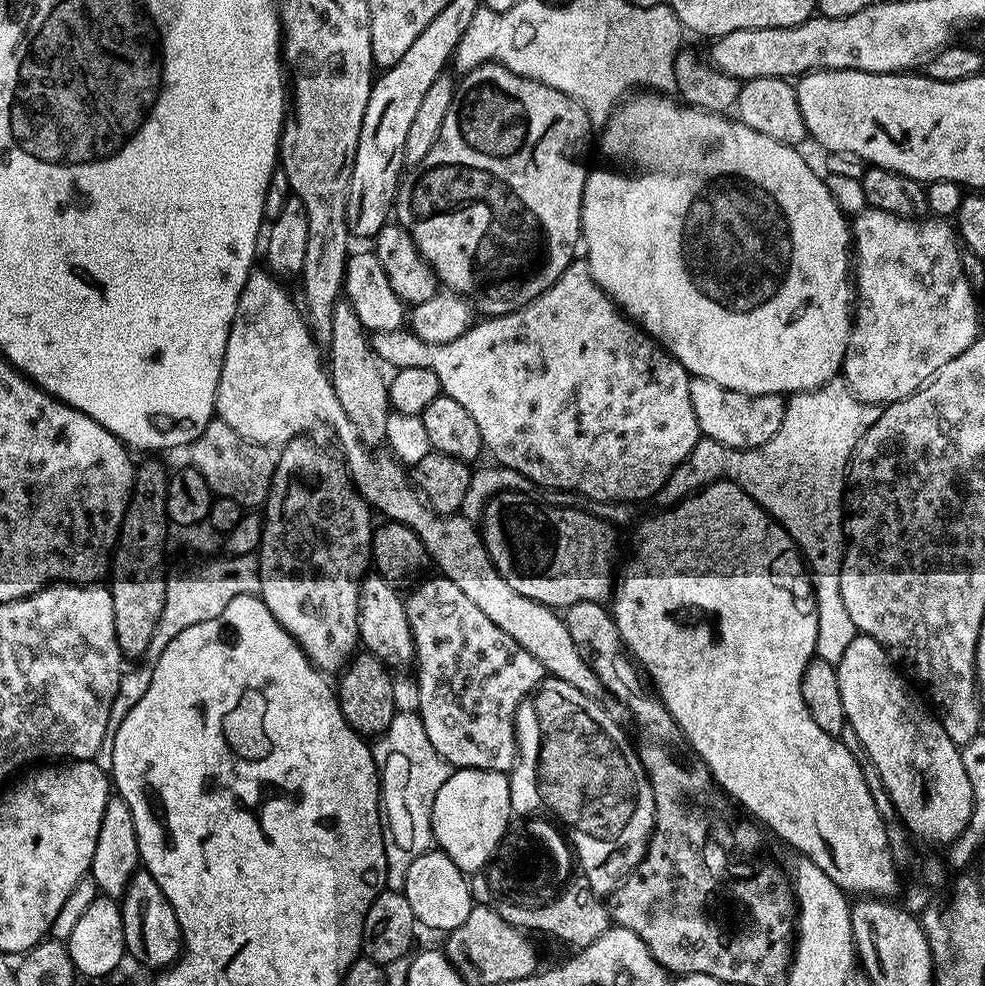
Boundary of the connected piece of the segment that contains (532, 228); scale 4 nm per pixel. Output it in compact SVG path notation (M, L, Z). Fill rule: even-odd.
M480 64L476 68L467 69L461 76L464 77L459 77L450 110L446 110L446 122L442 122L442 130L438 134L438 142L430 146L430 152L426 154L426 158L422 158L422 162L411 165L403 173L400 186L396 189L394 220L410 234L410 238L414 238L421 258L436 272L437 281L447 291L464 297L481 317L505 316L522 310L527 304L537 300L547 288L554 286L554 282L562 278L566 266L570 266L577 255L576 244L578 248L582 240L582 198L590 171L589 165L584 165L583 156L588 148L590 125L586 110L574 97L562 94L562 90L554 90L537 80L514 74L514 70L504 64Z

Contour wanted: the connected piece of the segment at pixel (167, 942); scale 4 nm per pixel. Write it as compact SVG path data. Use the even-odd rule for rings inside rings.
M138 870L130 878L119 905L127 955L148 970L172 967L184 951L184 935L180 929L178 914L174 914L174 906L170 906L166 894L162 894L162 886L154 882L147 870Z

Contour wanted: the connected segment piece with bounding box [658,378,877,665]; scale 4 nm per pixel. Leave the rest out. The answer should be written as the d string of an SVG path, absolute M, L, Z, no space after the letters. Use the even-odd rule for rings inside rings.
M840 378L812 392L789 395L782 426L778 426L778 434L774 434L770 442L741 450L702 438L674 474L670 474L658 497L661 505L671 506L708 484L730 480L762 505L796 543L810 569L818 606L816 656L834 665L846 654L846 646L850 646L858 634L854 622L850 622L840 589L840 567L846 543L842 515L846 473L864 431L874 426L876 418L877 413L846 390Z

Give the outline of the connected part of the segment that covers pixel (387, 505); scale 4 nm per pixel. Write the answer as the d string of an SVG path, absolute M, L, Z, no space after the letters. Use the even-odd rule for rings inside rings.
M253 270L248 275L246 286L238 298L216 391L215 415L218 419L226 422L226 426L231 426L236 433L242 434L242 438L265 446L288 444L291 440L303 437L304 431L315 424L325 424L326 427L333 428L340 439L340 448L344 451L342 460L356 491L379 515L381 512L389 521L404 524L410 530L414 530L414 534L418 534L418 538L426 546L431 563L440 567L437 568L439 575L450 578L450 582L454 582L454 586L458 586L458 590L462 590L466 598L472 599L474 606L478 606L478 610L482 610L482 614L486 614L486 618L490 618L494 626L502 626L502 630L506 630L506 634L510 634L514 642L518 642L518 646L530 650L530 654L534 654L534 658L542 662L549 677L570 682L570 686L582 690L582 694L587 696L603 697L605 690L602 682L598 682L594 670L590 670L582 654L578 654L578 646L574 646L574 638L570 638L570 630L566 630L561 613L515 592L500 577L492 564L492 559L488 557L477 525L475 528L464 514L441 514L432 511L431 507L426 506L421 493L410 483L409 473L391 455L379 456L376 453L379 451L363 444L358 438L354 426L342 410L342 402L338 402L338 394L334 394L334 386L328 377L321 349L314 339L312 329L308 327L305 313L298 307L297 301L296 304L292 301L291 294L276 281L279 279L271 271L263 271Z

